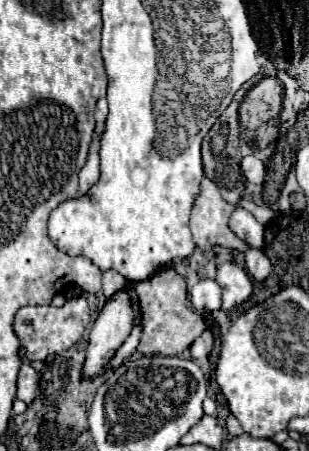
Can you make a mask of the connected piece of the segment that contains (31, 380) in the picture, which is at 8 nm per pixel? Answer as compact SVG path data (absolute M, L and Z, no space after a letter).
M25 362L19 370L19 380L17 380L17 398L23 400L25 404L31 404L35 398L37 390L37 372L29 362Z

